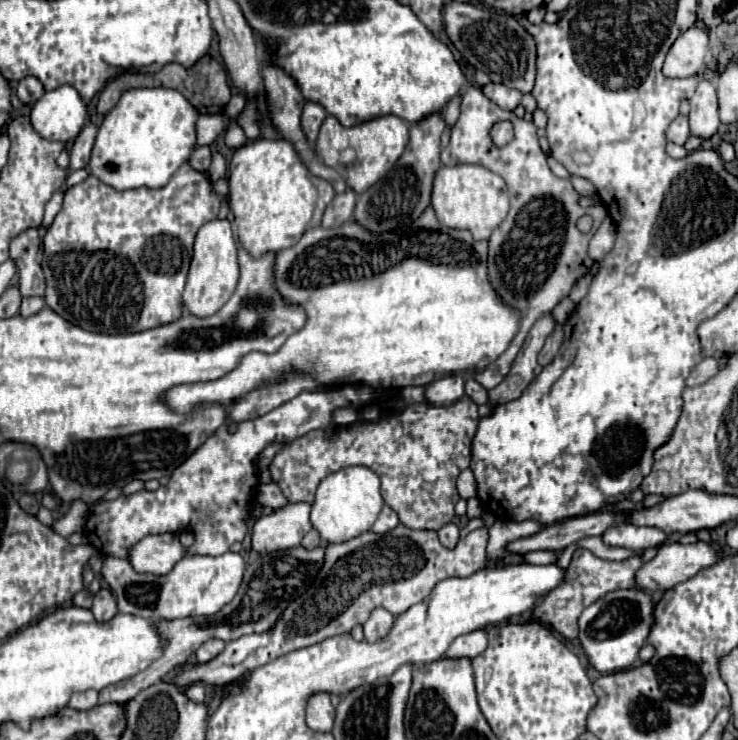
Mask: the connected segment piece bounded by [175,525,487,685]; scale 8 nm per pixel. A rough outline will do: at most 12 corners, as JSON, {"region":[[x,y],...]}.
{"region":[[403,525],[325,547],[275,627],[175,685],[223,685],[289,651],[395,617],[485,569],[487,527],[453,549]]}

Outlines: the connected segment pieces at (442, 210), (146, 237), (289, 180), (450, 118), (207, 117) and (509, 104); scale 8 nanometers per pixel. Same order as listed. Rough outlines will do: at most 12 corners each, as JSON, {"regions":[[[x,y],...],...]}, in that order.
{"regions":[[[481,165],[441,167],[439,223],[489,239],[509,211],[507,183]],[[207,173],[89,175],[43,237],[45,303],[93,333],[183,313]],[[257,139],[229,163],[239,243],[295,245],[319,191],[285,139]],[[461,97],[451,99],[443,109],[447,125],[455,125],[459,117]],[[200,114],[195,149],[211,145],[228,125],[225,114]],[[497,83],[483,87],[483,93],[501,109],[515,111],[521,93]]]}

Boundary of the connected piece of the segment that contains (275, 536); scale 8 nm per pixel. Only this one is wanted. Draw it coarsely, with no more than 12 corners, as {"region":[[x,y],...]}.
{"region":[[289,503],[253,525],[253,551],[297,547],[309,503]]}

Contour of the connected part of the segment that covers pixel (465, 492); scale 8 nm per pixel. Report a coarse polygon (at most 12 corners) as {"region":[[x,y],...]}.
{"region":[[471,469],[457,477],[457,491],[463,499],[477,495]]}

